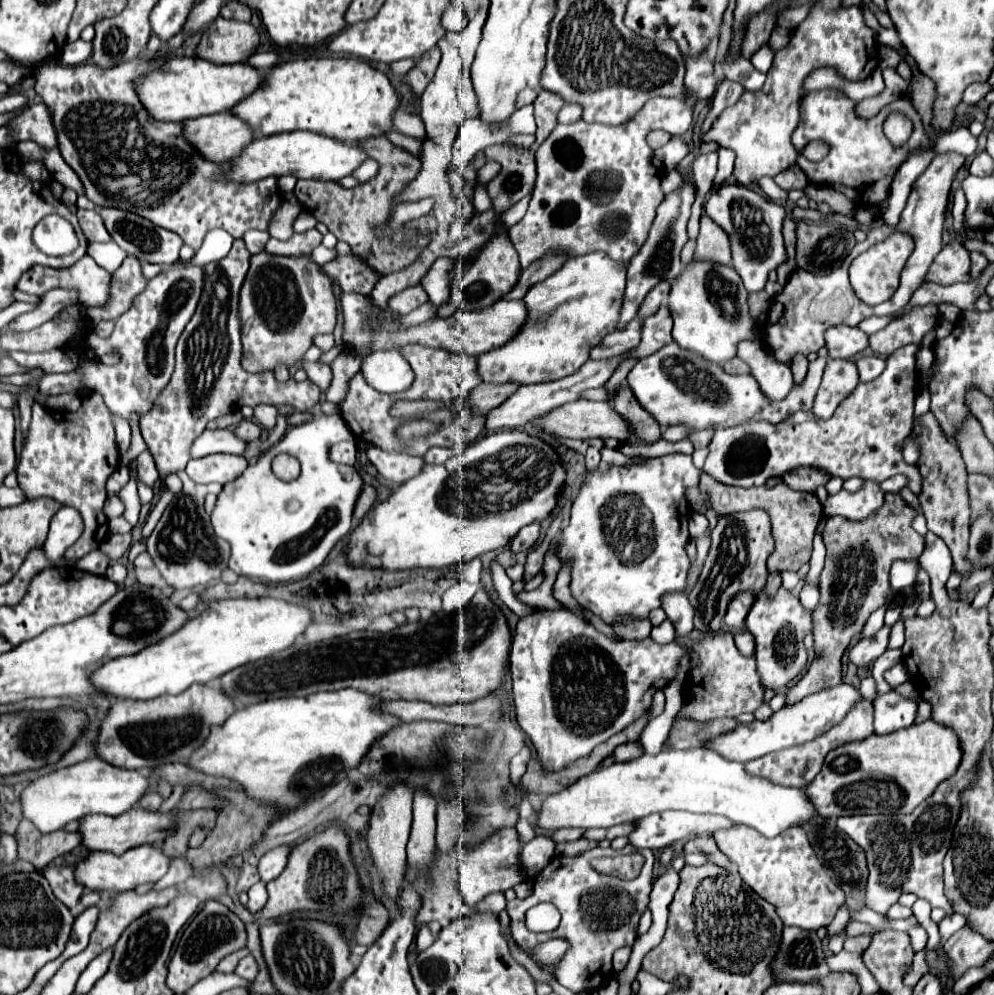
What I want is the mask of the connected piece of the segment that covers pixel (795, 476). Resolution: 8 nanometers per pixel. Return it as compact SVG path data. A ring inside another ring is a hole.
M799 467L797 471L785 473L783 481L795 491L809 491L809 493L813 493L819 485L825 485L829 481L829 475L825 475L823 471L811 469L811 467Z

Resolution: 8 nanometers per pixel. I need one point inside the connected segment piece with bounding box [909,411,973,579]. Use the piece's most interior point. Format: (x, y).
(944, 504)

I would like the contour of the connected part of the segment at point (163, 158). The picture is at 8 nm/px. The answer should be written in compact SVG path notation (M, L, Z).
M135 61L135 63L119 63L109 69L101 69L93 63L63 67L59 63L47 63L37 71L35 93L47 105L53 127L57 133L57 147L69 167L81 177L85 185L85 195L99 207L117 207L125 211L133 211L163 229L175 231L185 245L195 251L201 247L203 237L211 229L225 229L235 239L243 237L249 229L267 231L273 211L279 207L281 193L277 187L277 179L261 179L257 183L221 183L215 175L221 171L221 165L213 165L201 155L193 153L181 139L181 123L163 123L155 121L147 115L145 107L137 101L137 93L133 91L133 79L157 69L161 63L157 61Z

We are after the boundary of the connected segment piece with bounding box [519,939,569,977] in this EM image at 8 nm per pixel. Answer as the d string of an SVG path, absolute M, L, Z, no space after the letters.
M549 939L549 941L545 941L533 949L519 947L521 953L525 953L539 969L549 973L551 977L555 975L555 967L563 959L567 949L569 949L569 943L565 939Z

